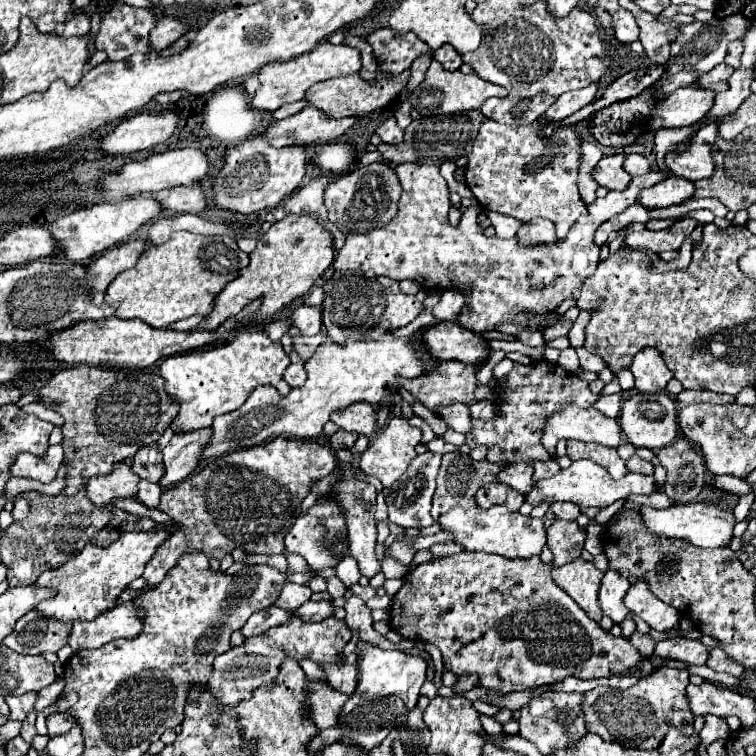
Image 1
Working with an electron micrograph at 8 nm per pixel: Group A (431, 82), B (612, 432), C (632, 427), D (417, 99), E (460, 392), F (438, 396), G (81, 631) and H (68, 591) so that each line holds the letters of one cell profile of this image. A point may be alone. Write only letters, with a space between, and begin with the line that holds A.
A D
B
C
E F
G
H

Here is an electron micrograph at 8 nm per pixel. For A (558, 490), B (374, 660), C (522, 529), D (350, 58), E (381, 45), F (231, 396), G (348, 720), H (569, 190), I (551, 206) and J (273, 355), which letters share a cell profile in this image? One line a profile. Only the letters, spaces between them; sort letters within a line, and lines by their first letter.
A
B G
C
D
E
F J
H I

